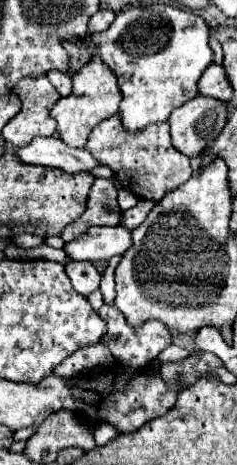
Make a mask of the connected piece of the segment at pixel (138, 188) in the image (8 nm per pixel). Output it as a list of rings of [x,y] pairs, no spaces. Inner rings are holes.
[[[113,115],[111,119],[99,123],[95,131],[91,131],[87,151],[91,151],[99,163],[115,171],[123,189],[135,193],[141,199],[159,201],[169,189],[185,183],[191,177],[191,161],[171,147],[167,123],[155,123],[147,127],[143,135],[127,135],[127,131],[119,127],[119,115]]]

